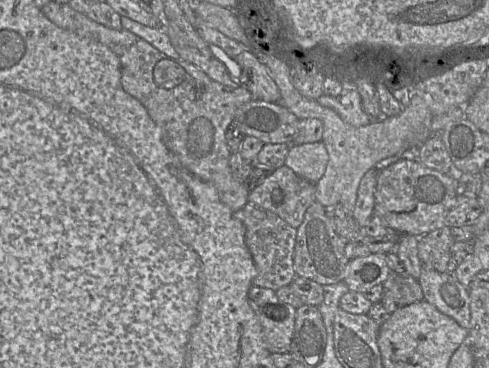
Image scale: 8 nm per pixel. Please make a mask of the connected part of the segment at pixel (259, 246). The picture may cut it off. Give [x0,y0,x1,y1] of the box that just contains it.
[234,203,297,291]

